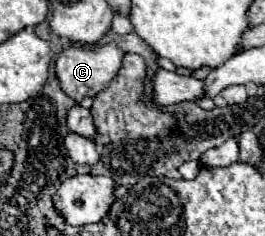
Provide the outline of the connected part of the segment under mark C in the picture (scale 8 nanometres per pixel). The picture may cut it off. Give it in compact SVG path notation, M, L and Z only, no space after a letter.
M109 42L105 46L71 46L63 50L55 62L55 72L61 90L75 102L81 102L85 96L95 98L117 76L117 70L121 70L123 56L125 52L115 42Z

